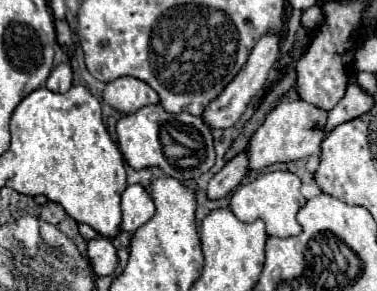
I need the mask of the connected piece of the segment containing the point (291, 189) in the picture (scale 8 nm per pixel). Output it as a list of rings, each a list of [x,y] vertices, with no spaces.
[[[275,170],[275,172],[259,174],[249,184],[239,186],[231,196],[231,212],[243,222],[253,222],[253,220],[261,218],[267,224],[269,236],[291,238],[291,236],[301,234],[301,230],[303,230],[299,226],[299,222],[295,220],[295,216],[305,202],[307,200],[301,194],[301,180],[287,170]]]

